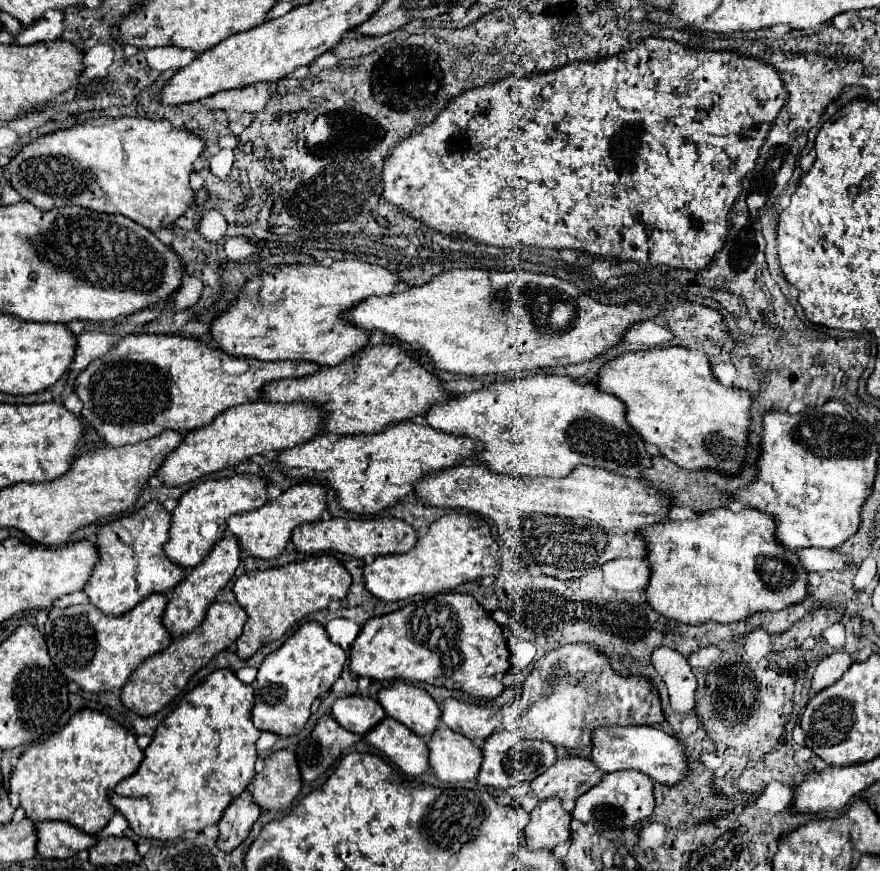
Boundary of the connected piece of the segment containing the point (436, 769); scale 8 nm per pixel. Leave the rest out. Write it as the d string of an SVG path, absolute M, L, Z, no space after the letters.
M438 728L428 742L430 768L442 782L474 780L480 772L482 750L466 736L446 728Z

